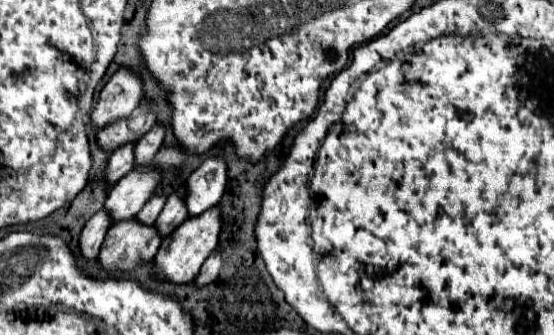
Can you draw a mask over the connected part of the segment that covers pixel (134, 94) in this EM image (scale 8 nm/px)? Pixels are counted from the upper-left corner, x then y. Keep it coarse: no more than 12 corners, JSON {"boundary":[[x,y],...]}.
{"boundary":[[116,71],[90,115],[96,129],[130,117],[142,81]]}

